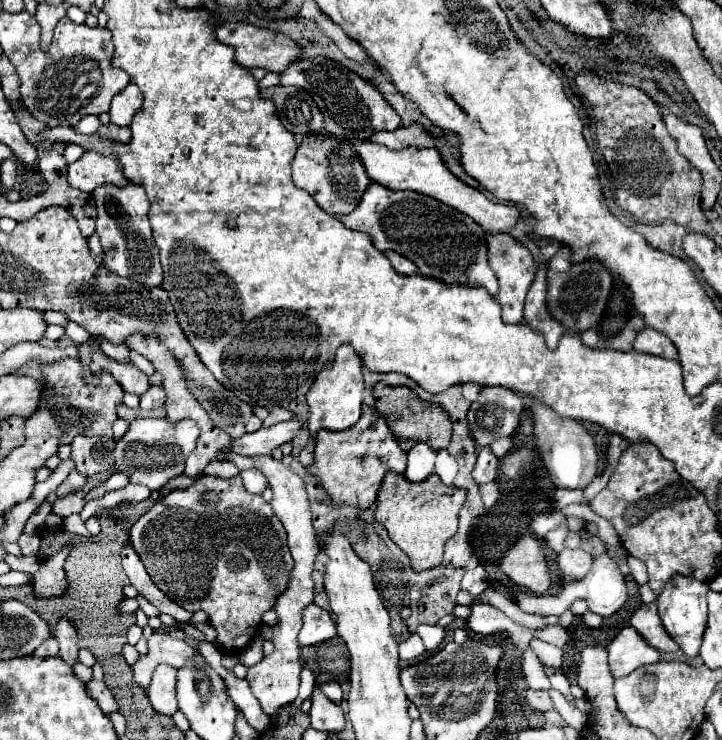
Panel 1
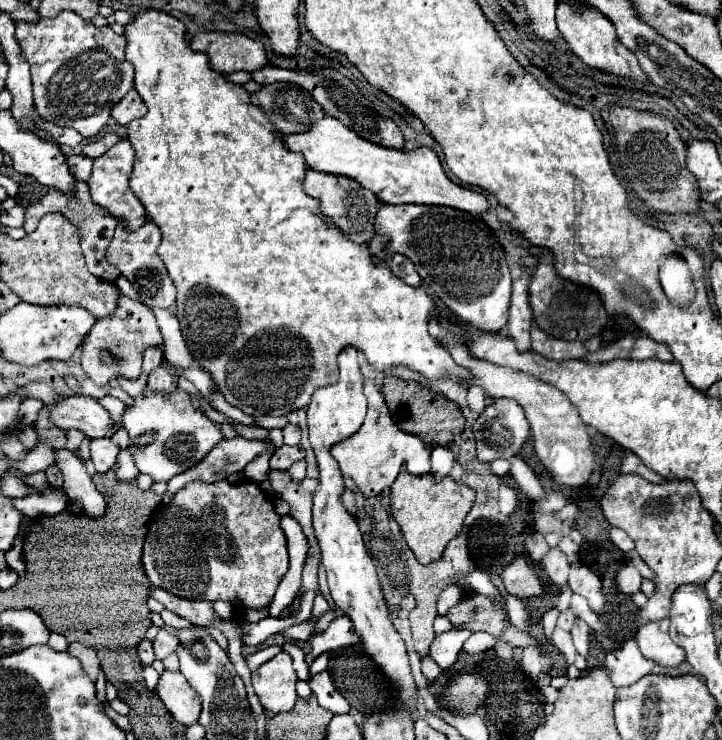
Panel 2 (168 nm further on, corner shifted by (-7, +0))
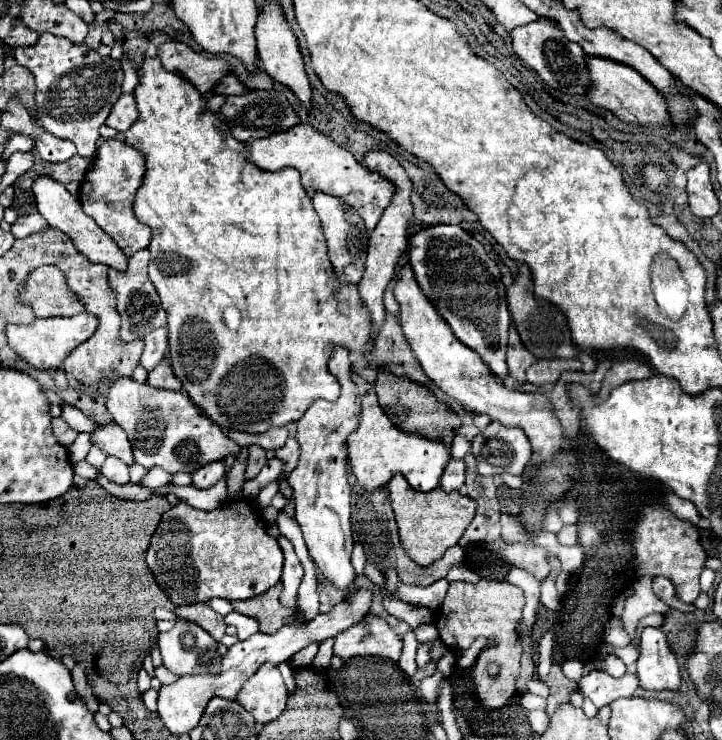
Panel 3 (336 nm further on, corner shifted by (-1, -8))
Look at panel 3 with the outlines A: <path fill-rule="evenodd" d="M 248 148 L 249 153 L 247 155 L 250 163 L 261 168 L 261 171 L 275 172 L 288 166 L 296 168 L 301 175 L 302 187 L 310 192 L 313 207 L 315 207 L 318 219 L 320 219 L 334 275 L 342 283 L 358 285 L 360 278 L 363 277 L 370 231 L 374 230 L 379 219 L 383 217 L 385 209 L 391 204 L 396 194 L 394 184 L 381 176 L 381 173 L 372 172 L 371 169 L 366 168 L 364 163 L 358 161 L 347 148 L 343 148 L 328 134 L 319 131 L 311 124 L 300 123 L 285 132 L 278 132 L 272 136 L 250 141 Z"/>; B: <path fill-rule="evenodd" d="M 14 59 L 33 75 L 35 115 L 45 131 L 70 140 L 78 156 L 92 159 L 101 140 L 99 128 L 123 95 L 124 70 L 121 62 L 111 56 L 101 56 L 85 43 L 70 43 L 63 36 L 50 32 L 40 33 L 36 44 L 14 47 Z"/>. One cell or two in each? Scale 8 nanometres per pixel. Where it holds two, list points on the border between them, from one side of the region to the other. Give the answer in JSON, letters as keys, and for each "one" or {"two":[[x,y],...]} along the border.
{"A":{"two":[[310,193],[313,190],[319,190],[341,199],[357,212],[369,231]]},"B":"one"}

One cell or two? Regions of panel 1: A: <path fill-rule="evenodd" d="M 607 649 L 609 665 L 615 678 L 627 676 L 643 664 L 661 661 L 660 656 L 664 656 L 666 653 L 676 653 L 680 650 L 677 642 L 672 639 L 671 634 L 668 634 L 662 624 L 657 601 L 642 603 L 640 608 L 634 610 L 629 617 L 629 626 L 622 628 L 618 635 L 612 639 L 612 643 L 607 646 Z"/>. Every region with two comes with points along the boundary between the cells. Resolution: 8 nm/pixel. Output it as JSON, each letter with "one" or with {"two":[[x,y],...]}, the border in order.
{"A":{"two":[[629,625],[646,640],[663,654]]}}

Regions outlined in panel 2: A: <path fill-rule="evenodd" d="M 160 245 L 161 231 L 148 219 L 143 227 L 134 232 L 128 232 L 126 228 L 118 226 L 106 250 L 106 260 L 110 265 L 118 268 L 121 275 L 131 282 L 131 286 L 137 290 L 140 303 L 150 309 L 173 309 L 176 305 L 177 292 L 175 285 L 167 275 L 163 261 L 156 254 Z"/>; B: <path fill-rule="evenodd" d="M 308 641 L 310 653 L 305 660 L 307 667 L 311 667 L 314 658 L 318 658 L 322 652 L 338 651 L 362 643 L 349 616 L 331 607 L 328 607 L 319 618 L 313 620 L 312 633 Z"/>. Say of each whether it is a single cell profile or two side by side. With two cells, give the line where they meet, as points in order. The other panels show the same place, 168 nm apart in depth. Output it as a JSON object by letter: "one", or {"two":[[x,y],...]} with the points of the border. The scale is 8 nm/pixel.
{"A":"one","B":{"two":[[340,613],[320,634],[311,634]]}}

